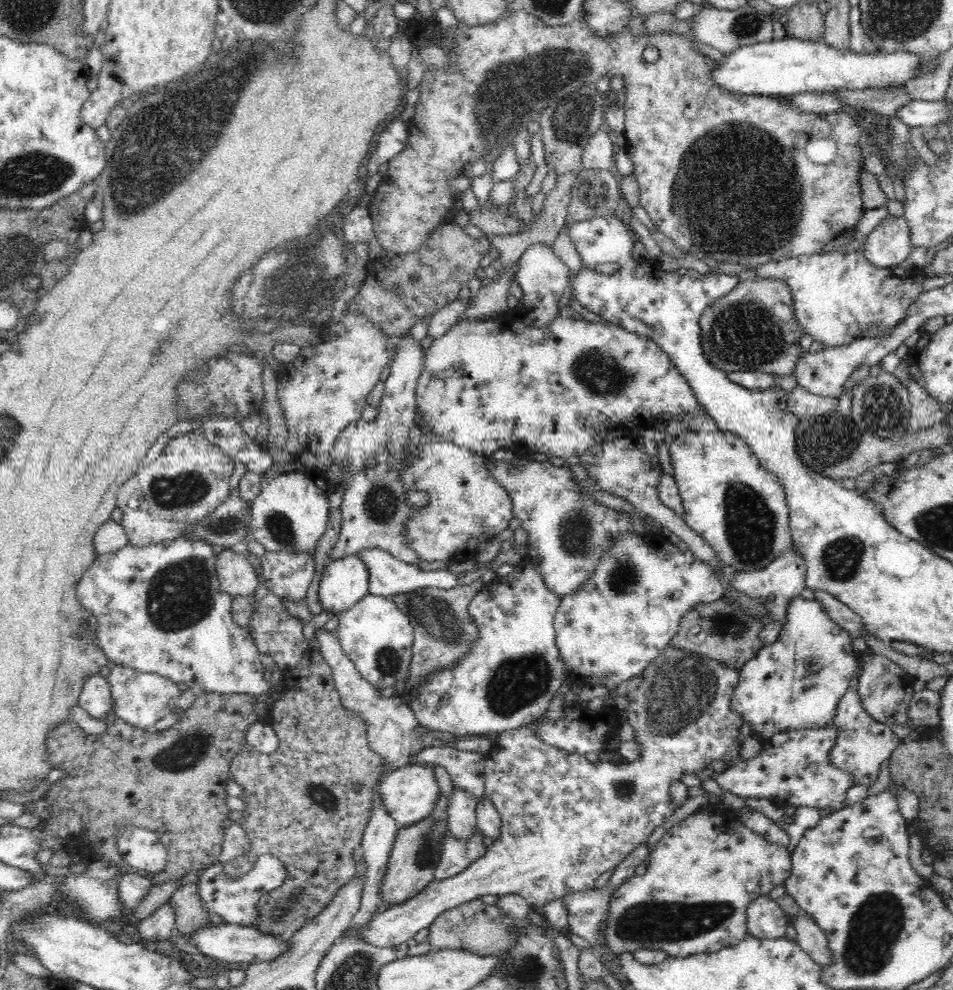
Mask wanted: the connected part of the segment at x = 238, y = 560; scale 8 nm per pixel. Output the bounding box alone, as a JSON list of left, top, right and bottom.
[216,548,262,597]

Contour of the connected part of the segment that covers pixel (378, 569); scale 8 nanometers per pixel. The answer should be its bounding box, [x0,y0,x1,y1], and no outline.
[356,547,458,597]

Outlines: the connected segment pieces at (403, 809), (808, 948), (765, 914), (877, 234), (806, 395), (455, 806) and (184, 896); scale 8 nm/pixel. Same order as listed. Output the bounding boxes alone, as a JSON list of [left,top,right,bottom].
[[377,763,440,825],[794,910,832,968],[747,894,788,939],[863,214,913,267],[787,385,839,419],[448,788,477,840],[169,882,211,938]]

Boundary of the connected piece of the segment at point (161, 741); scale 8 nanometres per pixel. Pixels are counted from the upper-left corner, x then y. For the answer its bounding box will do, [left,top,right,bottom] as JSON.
[44,691,262,885]

